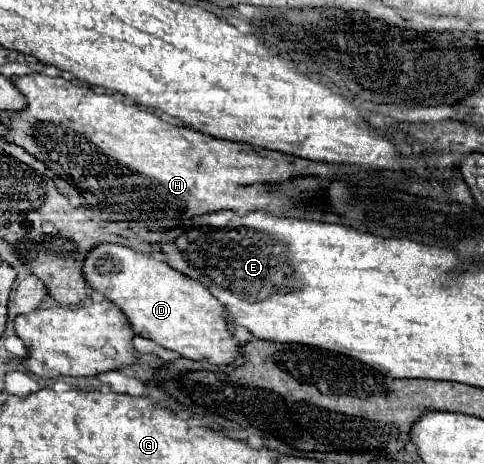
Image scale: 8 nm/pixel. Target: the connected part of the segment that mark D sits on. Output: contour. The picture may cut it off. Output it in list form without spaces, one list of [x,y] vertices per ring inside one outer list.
[[[102,243],[86,257],[84,277],[96,291],[124,311],[140,337],[152,339],[186,359],[206,361],[210,365],[232,365],[242,355],[242,347],[234,341],[222,303],[204,285],[148,253]]]

